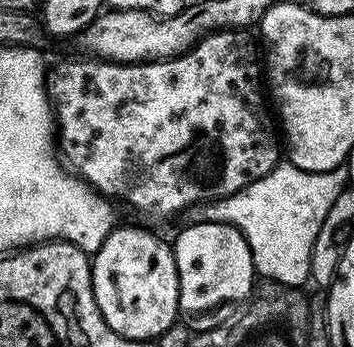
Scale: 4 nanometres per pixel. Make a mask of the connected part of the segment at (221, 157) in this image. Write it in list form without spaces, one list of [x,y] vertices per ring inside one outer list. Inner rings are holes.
[[[218,29],[215,33],[206,33],[192,49],[187,49],[176,57],[160,61],[138,61],[122,63],[104,59],[81,59],[85,61],[65,61],[62,65],[52,66],[51,76],[47,81],[49,99],[55,118],[55,137],[59,142],[59,153],[64,164],[76,173],[82,181],[92,185],[103,197],[114,202],[126,201],[133,209],[146,213],[149,217],[174,217],[192,204],[215,201],[235,195],[251,182],[267,175],[279,164],[279,137],[269,130],[269,121],[265,118],[263,93],[263,65],[257,62],[257,49],[248,37],[248,32],[237,29]]]

